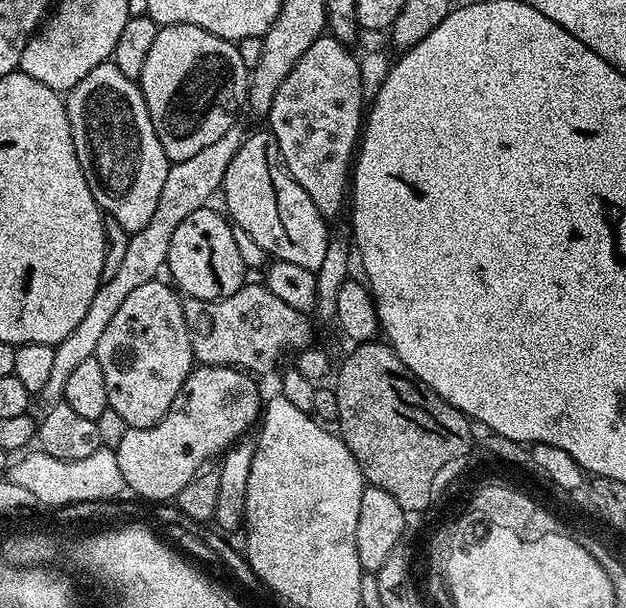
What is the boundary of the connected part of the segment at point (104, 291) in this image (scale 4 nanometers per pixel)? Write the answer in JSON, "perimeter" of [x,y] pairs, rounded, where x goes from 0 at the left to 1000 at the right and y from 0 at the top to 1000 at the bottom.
{"perimeter":[[[385,204],[371,206],[364,211],[364,217],[358,217],[358,224],[351,224],[351,230],[343,230],[340,237],[332,237],[332,243],[313,250],[313,257],[300,257],[300,263],[273,271],[268,296],[262,296],[262,309],[256,314],[256,336],[249,336],[249,349],[243,349],[243,362],[236,362],[230,375],[208,385],[204,416],[192,434],[192,447],[165,462],[153,487],[147,487],[147,500],[141,500],[141,513],[134,513],[134,526],[128,526],[128,533],[121,533],[121,539],[115,539],[115,546],[109,546],[109,553],[102,553],[102,559],[96,559],[86,571],[83,612],[77,632],[70,632],[67,640],[65,660],[73,660],[73,664],[99,660],[102,632],[109,632],[110,618],[133,592],[155,584],[160,553],[166,553],[166,544],[179,528],[179,520],[185,520],[192,500],[198,500],[198,492],[216,474],[224,474],[224,467],[244,464],[257,452],[252,449],[260,449],[268,421],[268,401],[275,401],[281,375],[288,375],[288,367],[297,357],[307,355],[307,349],[324,344],[340,319],[347,321],[353,314],[358,283],[364,283],[371,257],[383,250],[395,224],[396,214]]]}

